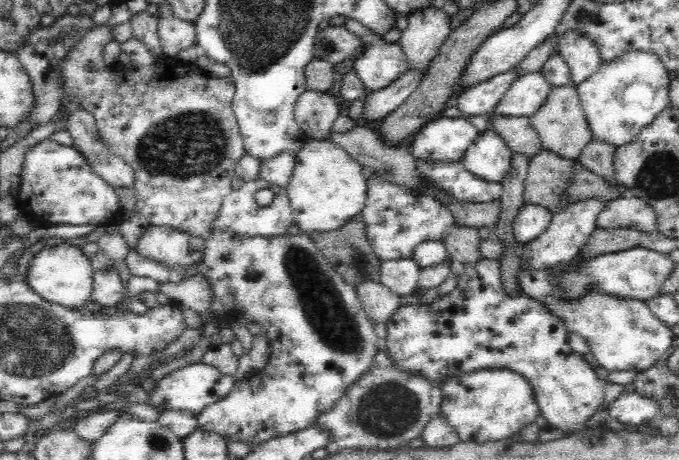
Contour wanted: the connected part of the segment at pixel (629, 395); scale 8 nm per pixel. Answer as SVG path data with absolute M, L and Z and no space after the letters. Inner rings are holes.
M634 390L621 393L609 404L607 411L612 419L622 425L640 427L650 424L650 419L658 412L658 403Z

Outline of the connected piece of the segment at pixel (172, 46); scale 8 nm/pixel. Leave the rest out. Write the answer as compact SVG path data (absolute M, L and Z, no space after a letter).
M173 12L158 16L156 31L158 31L158 39L160 39L160 46L165 56L174 57L180 50L186 50L188 46L196 44L193 23L175 18Z

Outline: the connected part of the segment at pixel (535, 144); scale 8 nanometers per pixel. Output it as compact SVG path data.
M496 117L492 126L513 153L520 153L528 160L544 150L529 117Z

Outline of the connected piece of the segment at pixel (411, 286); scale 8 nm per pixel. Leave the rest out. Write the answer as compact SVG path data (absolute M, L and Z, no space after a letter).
M412 258L384 260L378 266L379 281L383 286L405 298L418 287L420 271Z

